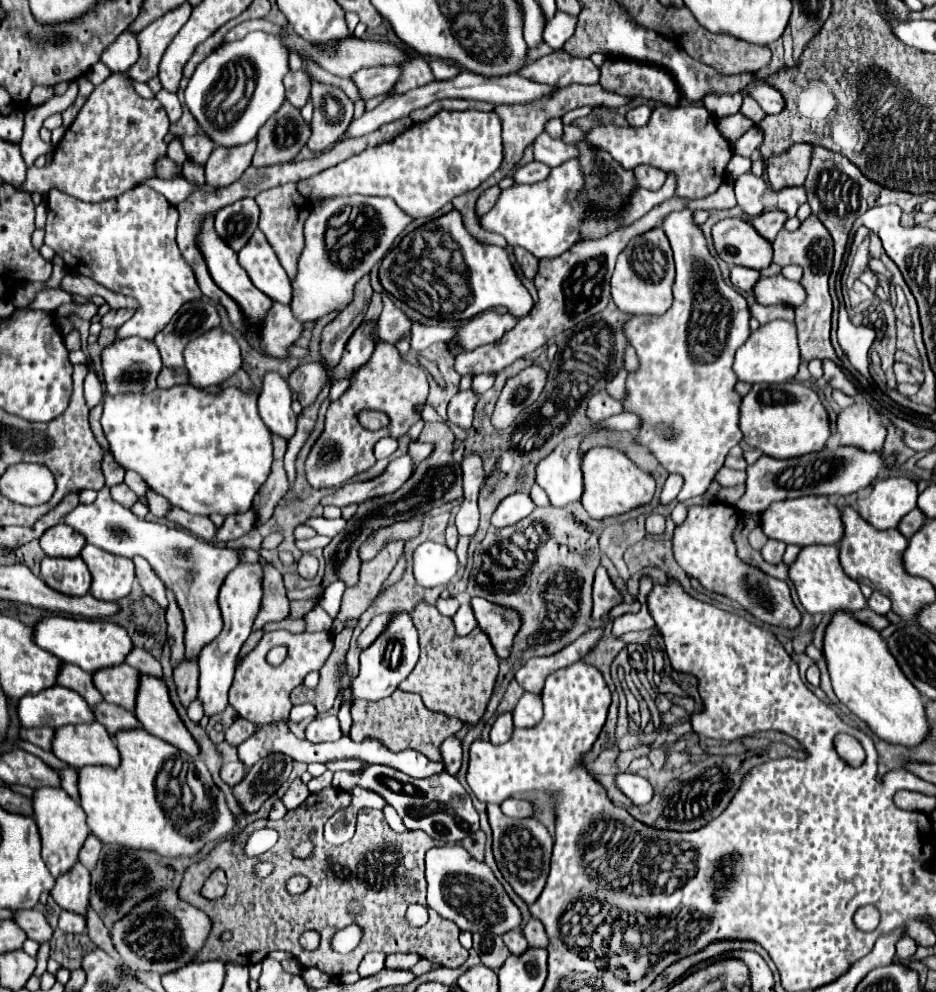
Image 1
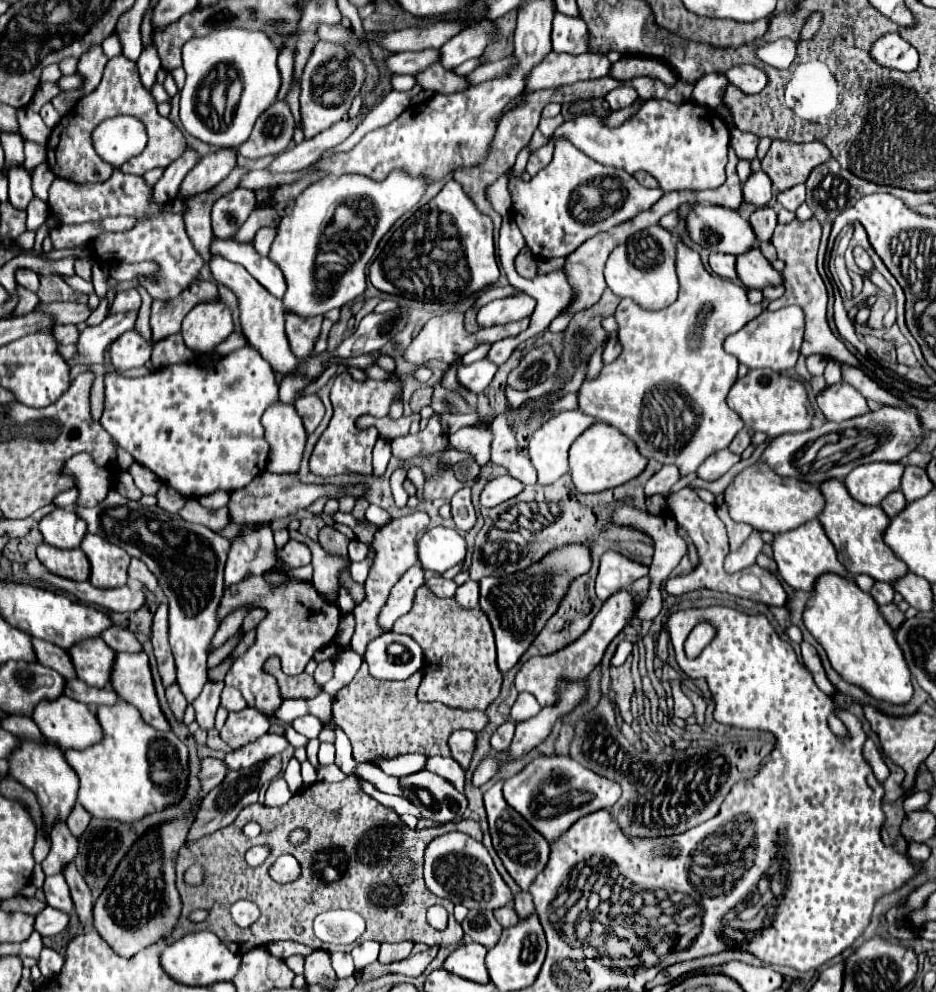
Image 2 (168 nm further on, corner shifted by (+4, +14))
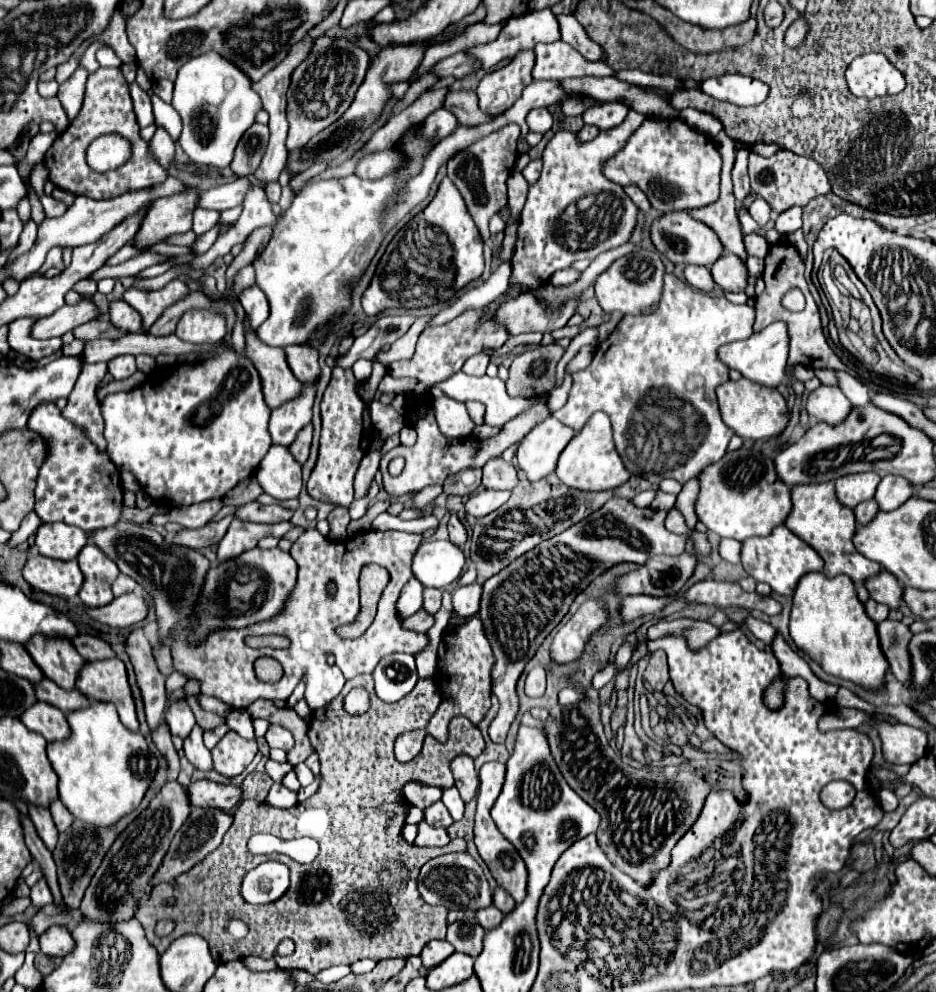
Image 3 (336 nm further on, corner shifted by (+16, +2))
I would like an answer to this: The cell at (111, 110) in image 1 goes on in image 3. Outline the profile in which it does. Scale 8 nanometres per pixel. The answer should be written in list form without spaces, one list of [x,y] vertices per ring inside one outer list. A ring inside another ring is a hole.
[[[98,68],[94,74],[88,76],[84,104],[82,104],[78,116],[70,122],[70,126],[62,134],[58,134],[54,144],[48,148],[42,164],[48,168],[48,172],[50,172],[48,180],[54,186],[64,188],[72,194],[82,194],[82,196],[94,198],[94,200],[116,198],[130,190],[140,190],[140,188],[160,184],[160,182],[164,182],[164,178],[168,178],[168,170],[154,158],[154,154],[150,152],[150,144],[140,138],[140,126],[138,126],[136,114],[132,110],[128,82],[118,68]],[[108,132],[118,132],[132,142],[132,158],[128,164],[124,164],[116,170],[98,174],[86,166],[84,152],[86,152],[86,146],[92,142],[92,138],[96,138],[100,134],[108,134]]]

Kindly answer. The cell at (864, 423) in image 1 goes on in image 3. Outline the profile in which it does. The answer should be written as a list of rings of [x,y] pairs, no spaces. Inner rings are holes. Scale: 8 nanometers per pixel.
[[[820,386],[818,390],[810,392],[806,400],[806,412],[818,422],[826,422],[830,426],[844,422],[850,410],[850,400],[836,386]]]

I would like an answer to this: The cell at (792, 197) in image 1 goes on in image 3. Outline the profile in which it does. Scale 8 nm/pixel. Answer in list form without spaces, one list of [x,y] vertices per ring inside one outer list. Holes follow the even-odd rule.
[[[792,206],[792,208],[784,210],[784,212],[780,212],[776,216],[776,230],[780,234],[790,234],[790,232],[798,230],[802,226],[800,216],[802,216],[802,208],[800,206]]]

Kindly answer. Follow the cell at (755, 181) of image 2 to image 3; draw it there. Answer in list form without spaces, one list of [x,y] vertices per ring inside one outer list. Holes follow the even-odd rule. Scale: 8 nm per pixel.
[[[756,196],[754,202],[750,204],[750,216],[752,216],[760,226],[764,226],[764,224],[770,220],[770,214],[772,214],[772,208],[768,210],[768,202],[764,202],[760,196]]]

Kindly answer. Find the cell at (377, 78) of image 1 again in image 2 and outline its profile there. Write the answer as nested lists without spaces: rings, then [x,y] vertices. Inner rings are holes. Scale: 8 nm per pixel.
[[[420,50],[420,52],[398,52],[386,60],[386,66],[394,74],[418,74],[428,66],[440,60],[438,50]]]

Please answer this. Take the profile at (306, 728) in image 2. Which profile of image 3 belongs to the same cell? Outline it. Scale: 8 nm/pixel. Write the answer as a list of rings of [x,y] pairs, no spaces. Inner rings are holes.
[[[272,724],[270,728],[268,728],[268,732],[266,732],[266,742],[270,744],[270,748],[282,748],[282,750],[290,750],[292,746],[294,746],[294,738],[292,738],[292,734],[286,730],[286,728],[282,728],[282,726],[276,726],[276,724]]]

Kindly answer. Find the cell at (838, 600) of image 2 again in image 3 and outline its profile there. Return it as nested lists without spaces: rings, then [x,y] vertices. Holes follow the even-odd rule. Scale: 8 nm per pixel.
[[[820,572],[802,578],[794,594],[788,628],[794,644],[818,662],[826,674],[850,680],[870,692],[884,690],[884,678],[890,666],[880,650],[876,624],[864,612],[864,604],[858,600],[856,588],[848,576],[826,578]]]

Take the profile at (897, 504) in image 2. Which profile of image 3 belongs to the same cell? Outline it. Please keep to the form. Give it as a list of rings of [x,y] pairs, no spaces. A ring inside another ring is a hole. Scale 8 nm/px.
[[[868,500],[868,502],[862,502],[860,506],[856,506],[856,510],[854,510],[854,514],[856,514],[856,522],[860,524],[860,526],[866,526],[866,524],[870,524],[872,522],[872,518],[878,514],[878,504],[874,502],[874,500]]]

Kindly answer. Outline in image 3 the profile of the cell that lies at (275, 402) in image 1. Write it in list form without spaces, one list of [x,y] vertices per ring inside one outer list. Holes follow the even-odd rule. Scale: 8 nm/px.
[[[272,444],[260,466],[256,470],[256,478],[262,490],[278,500],[298,498],[302,488],[302,472],[298,460],[292,456],[288,446]]]

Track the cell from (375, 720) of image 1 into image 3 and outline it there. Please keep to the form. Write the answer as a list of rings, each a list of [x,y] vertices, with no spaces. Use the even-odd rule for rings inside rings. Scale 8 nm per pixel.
[[[370,674],[350,678],[336,700],[312,714],[308,738],[322,764],[322,784],[318,792],[306,802],[286,810],[270,808],[256,800],[242,800],[234,810],[234,822],[222,844],[200,864],[176,878],[174,904],[166,904],[170,898],[170,884],[160,882],[152,888],[150,898],[140,906],[136,918],[158,954],[176,938],[198,934],[208,942],[216,962],[260,956],[274,958],[280,968],[302,968],[314,974],[322,968],[352,964],[360,958],[384,960],[418,956],[430,940],[444,940],[448,910],[444,906],[426,904],[416,890],[416,880],[420,866],[428,862],[428,858],[448,852],[466,852],[466,842],[456,838],[442,848],[406,844],[402,838],[406,810],[400,802],[400,788],[408,780],[420,780],[438,788],[452,786],[450,760],[462,752],[476,758],[484,750],[484,738],[468,718],[452,718],[444,744],[434,736],[426,736],[414,760],[398,762],[394,756],[396,736],[408,730],[426,728],[438,704],[440,694],[432,678],[418,680],[414,690],[394,704],[382,702],[376,696]],[[356,686],[370,692],[370,708],[364,714],[352,716],[344,710],[342,700]],[[258,832],[268,832],[282,840],[310,836],[318,840],[320,854],[312,864],[298,864],[284,854],[254,858],[254,854],[246,850],[246,842]],[[266,860],[276,860],[290,868],[290,888],[276,902],[250,904],[240,894],[242,878]],[[228,918],[240,918],[250,926],[244,940],[232,940],[226,934],[224,928]],[[160,920],[174,920],[174,932],[158,938],[154,928]],[[282,938],[292,938],[296,942],[294,954],[276,954],[276,946]],[[314,938],[328,938],[330,946],[316,950],[312,944]]]

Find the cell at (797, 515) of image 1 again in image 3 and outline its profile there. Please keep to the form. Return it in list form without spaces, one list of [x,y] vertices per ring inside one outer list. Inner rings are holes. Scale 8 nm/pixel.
[[[742,446],[736,452],[726,452],[720,462],[708,466],[708,470],[700,474],[700,494],[696,500],[696,514],[698,520],[704,522],[706,528],[716,532],[718,536],[734,538],[738,542],[744,542],[746,538],[752,536],[768,536],[776,526],[786,522],[790,510],[792,510],[790,488],[776,478],[772,458],[768,458],[758,450],[752,450],[750,446]]]

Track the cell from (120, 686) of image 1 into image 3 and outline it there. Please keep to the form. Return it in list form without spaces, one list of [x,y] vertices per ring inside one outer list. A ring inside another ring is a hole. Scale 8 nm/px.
[[[36,638],[36,642],[28,642],[28,652],[42,668],[44,676],[54,680],[64,690],[74,690],[80,670],[86,660],[78,654],[70,640],[64,642],[44,642],[44,638]]]

